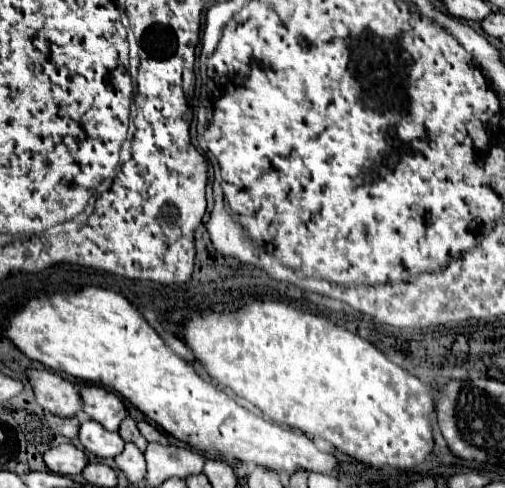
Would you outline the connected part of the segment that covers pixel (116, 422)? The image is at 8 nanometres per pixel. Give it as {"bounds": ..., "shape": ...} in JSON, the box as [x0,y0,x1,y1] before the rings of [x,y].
{"bounds":[81,386,127,432],"shape":[[[81,386],[81,398],[85,402],[85,414],[103,424],[107,430],[117,432],[127,418],[127,408],[113,392],[103,386]]]}

